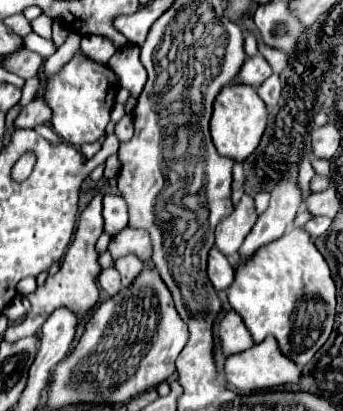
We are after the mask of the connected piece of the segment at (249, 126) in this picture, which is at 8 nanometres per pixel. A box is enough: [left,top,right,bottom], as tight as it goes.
[209,82,267,162]

